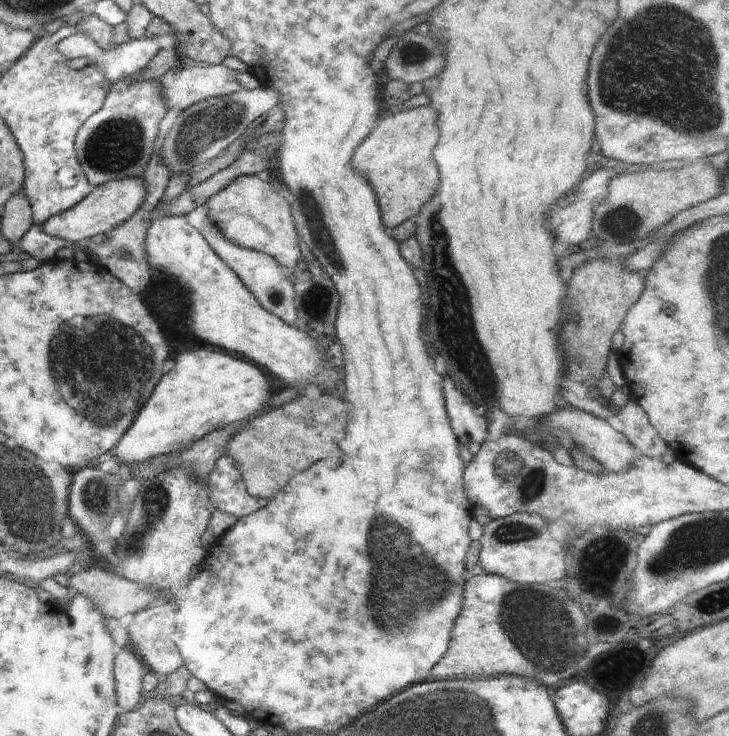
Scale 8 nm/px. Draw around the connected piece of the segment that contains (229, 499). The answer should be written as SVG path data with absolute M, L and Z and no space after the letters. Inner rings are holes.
M230 455L219 458L207 480L209 497L215 510L220 509L241 519L268 504L266 499L250 496L239 462Z

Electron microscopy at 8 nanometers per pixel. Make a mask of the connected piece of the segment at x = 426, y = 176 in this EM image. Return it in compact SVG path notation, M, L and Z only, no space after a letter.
M422 106L394 112L389 118L379 116L374 130L356 148L351 160L352 166L367 178L374 189L386 231L396 228L405 220L416 220L420 206L434 196L438 188L438 168L432 158L434 146L434 108Z

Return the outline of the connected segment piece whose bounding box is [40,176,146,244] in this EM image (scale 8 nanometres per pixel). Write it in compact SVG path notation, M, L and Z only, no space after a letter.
M142 176L123 178L101 184L95 187L93 191L90 191L86 198L83 198L72 208L47 218L40 224L41 229L50 236L58 236L58 238L64 238L69 243L80 244L92 237L104 235L126 222L142 204L145 194L145 182Z

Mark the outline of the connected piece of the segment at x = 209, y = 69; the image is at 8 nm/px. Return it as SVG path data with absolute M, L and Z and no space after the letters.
M224 65L196 66L180 69L174 74L170 86L163 85L163 97L167 102L168 110L173 106L180 106L183 110L194 103L209 99L210 97L223 97L241 91L245 88L238 80L238 73Z

